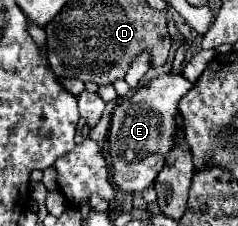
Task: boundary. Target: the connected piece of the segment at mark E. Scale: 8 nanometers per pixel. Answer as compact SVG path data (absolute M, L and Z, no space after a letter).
M160 75L122 101L114 109L112 127L110 127L110 165L114 173L114 185L120 191L140 193L146 187L154 185L158 171L164 167L166 155L178 145L178 101L192 87L182 75Z

